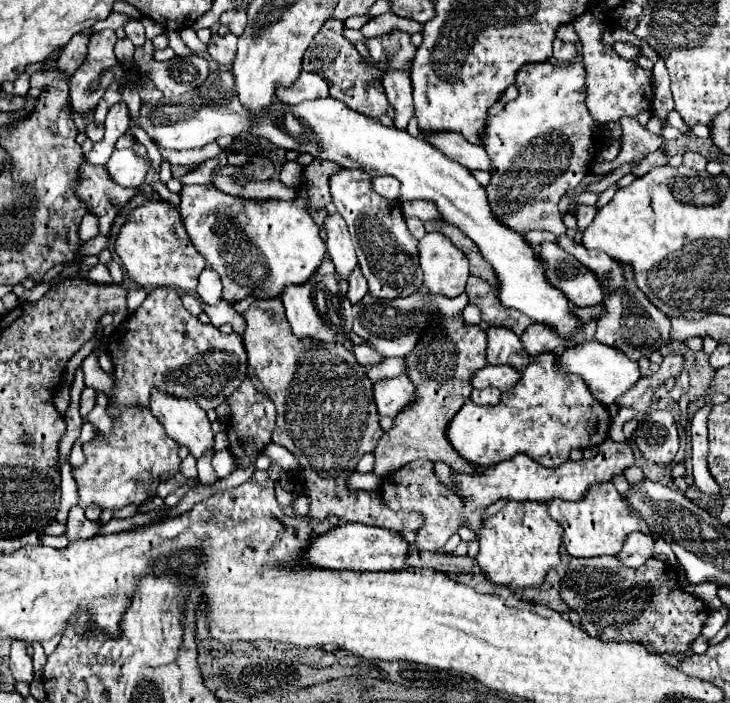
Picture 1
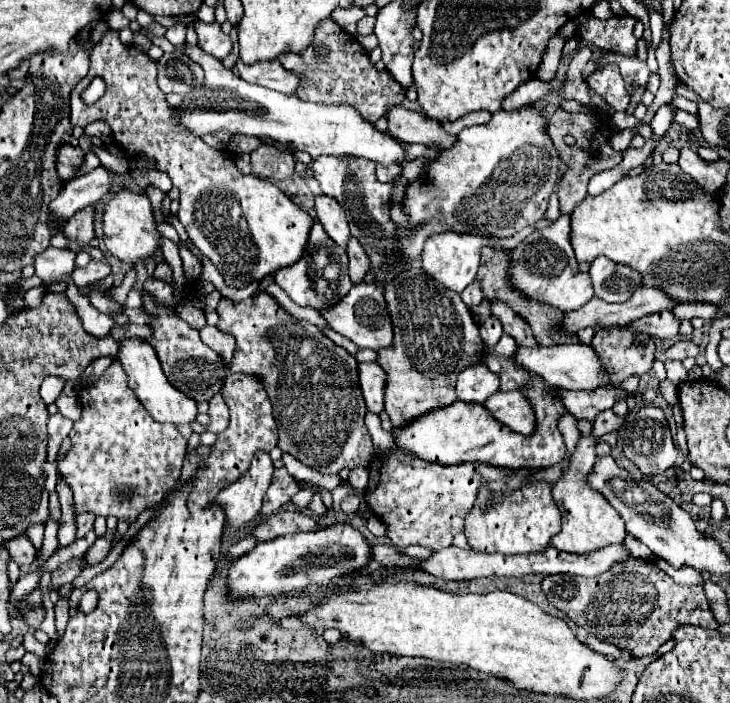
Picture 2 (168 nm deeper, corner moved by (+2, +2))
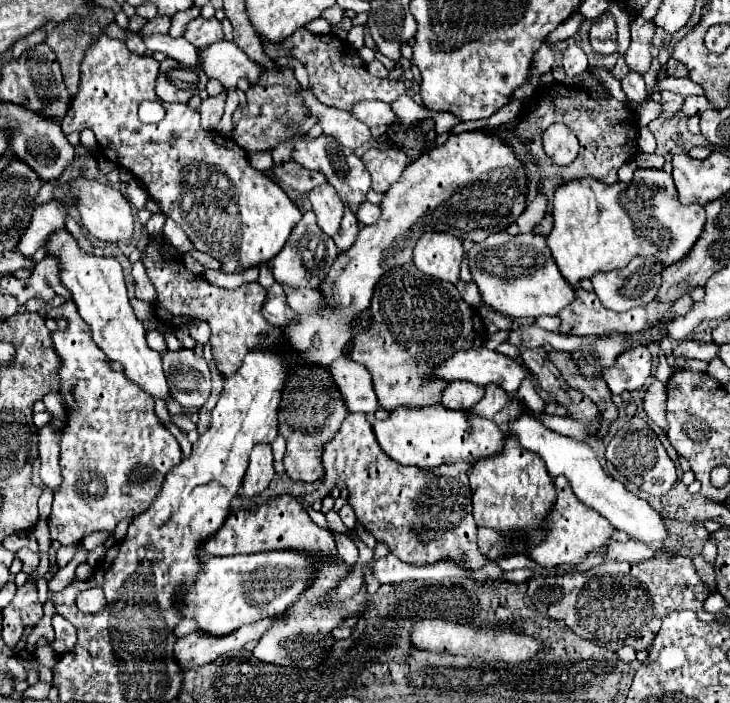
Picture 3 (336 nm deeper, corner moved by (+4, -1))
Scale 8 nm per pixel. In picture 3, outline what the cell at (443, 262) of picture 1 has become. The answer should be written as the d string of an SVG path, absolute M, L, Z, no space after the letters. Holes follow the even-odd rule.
M426 232L420 236L414 248L414 264L428 276L438 280L458 282L458 268L464 256L462 244L454 234Z

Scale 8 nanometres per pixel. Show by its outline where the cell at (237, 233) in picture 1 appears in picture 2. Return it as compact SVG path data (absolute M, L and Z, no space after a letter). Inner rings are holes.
M108 29L102 39L94 45L90 55L90 71L88 75L74 87L70 95L70 121L72 125L80 123L92 123L96 119L106 121L114 131L114 141L128 151L130 155L150 157L156 159L158 171L164 171L170 175L172 183L180 191L180 209L178 219L184 225L188 237L192 243L204 253L222 273L228 287L246 287L254 281L262 281L268 275L274 275L276 271L294 265L302 259L308 243L310 229L314 225L314 219L302 211L298 205L294 205L274 183L258 179L254 175L242 175L232 159L228 157L228 151L212 149L208 147L200 137L186 135L184 131L178 131L178 123L172 115L172 107L166 103L164 93L156 85L156 63L136 47L126 47L118 39L118 31ZM100 75L106 81L106 93L100 101L94 105L84 105L80 101L80 93L90 85L90 81Z

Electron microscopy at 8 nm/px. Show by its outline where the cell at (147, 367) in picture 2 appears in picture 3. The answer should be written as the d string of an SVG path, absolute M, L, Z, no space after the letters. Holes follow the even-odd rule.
M60 228L50 234L44 242L46 256L54 256L60 264L60 282L70 292L80 318L90 326L92 338L108 358L118 360L124 364L124 374L140 384L150 396L168 398L168 384L162 372L162 358L158 352L148 348L146 344L146 330L140 320L136 320L134 310L128 302L126 284L122 276L122 268L116 258L94 256L84 252L78 246L78 240L68 232L68 228Z

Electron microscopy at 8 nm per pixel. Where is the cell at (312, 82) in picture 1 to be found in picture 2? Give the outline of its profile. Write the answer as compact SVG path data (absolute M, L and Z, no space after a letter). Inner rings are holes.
M236 61L238 65L238 75L248 81L248 83L256 83L260 87L266 89L274 89L278 93L284 95L296 95L302 79L298 77L298 73L288 71L282 67L280 61L270 61L270 63L254 63L252 67L242 65L242 61Z

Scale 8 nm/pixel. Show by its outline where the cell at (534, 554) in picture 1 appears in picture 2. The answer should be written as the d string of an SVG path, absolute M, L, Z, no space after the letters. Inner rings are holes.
M534 483L532 487L520 487L510 497L504 497L490 511L484 511L484 487L478 493L476 505L466 517L466 537L472 551L478 553L536 553L550 547L552 535L560 531L560 511L552 499L552 487L548 483Z

